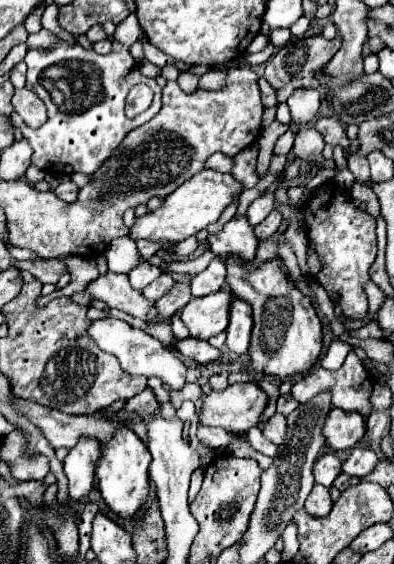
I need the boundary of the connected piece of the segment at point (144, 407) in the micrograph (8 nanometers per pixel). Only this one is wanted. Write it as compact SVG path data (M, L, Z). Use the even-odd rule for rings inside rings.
M147 387L143 393L139 393L139 395L135 395L133 399L129 399L129 401L125 401L125 407L123 407L123 411L125 413L129 413L129 411L137 411L137 413L151 413L151 411L155 411L155 407L159 405L159 401L157 401L157 397L153 395L153 391Z

